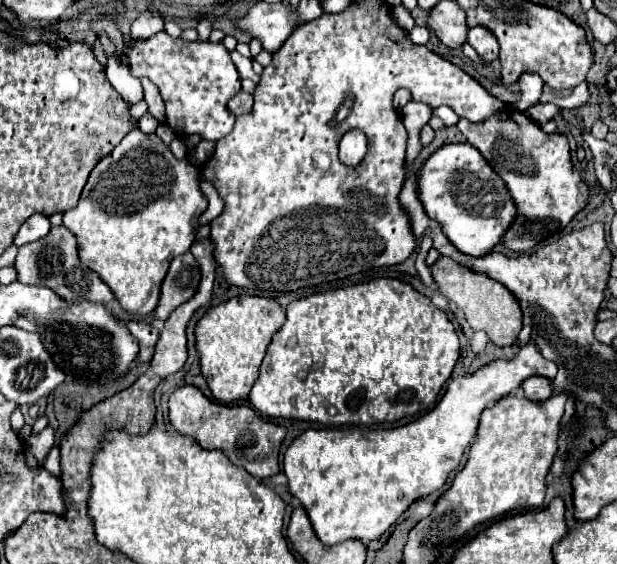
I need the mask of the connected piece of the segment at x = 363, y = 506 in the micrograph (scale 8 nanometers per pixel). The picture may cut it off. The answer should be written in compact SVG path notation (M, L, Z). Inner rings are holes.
M527 344L513 360L495 360L487 366L481 366L471 376L453 378L439 404L425 416L405 426L389 430L371 430L359 426L307 430L293 440L283 456L283 472L289 478L289 492L301 500L317 538L325 546L335 546L351 538L377 540L401 518L403 512L407 512L407 508L415 500L429 496L445 484L449 472L459 466L465 448L473 442L479 426L479 416L487 406L491 406L495 400L501 400L503 396L509 396L523 384L523 380L531 376L545 376L553 380L555 374L557 364L545 360L535 344Z

